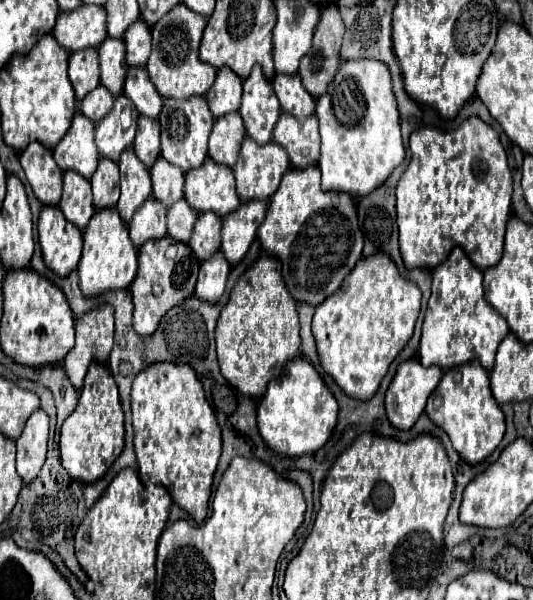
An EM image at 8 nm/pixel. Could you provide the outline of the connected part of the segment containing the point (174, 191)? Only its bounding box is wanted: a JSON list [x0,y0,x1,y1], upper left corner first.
[151,157,183,209]

